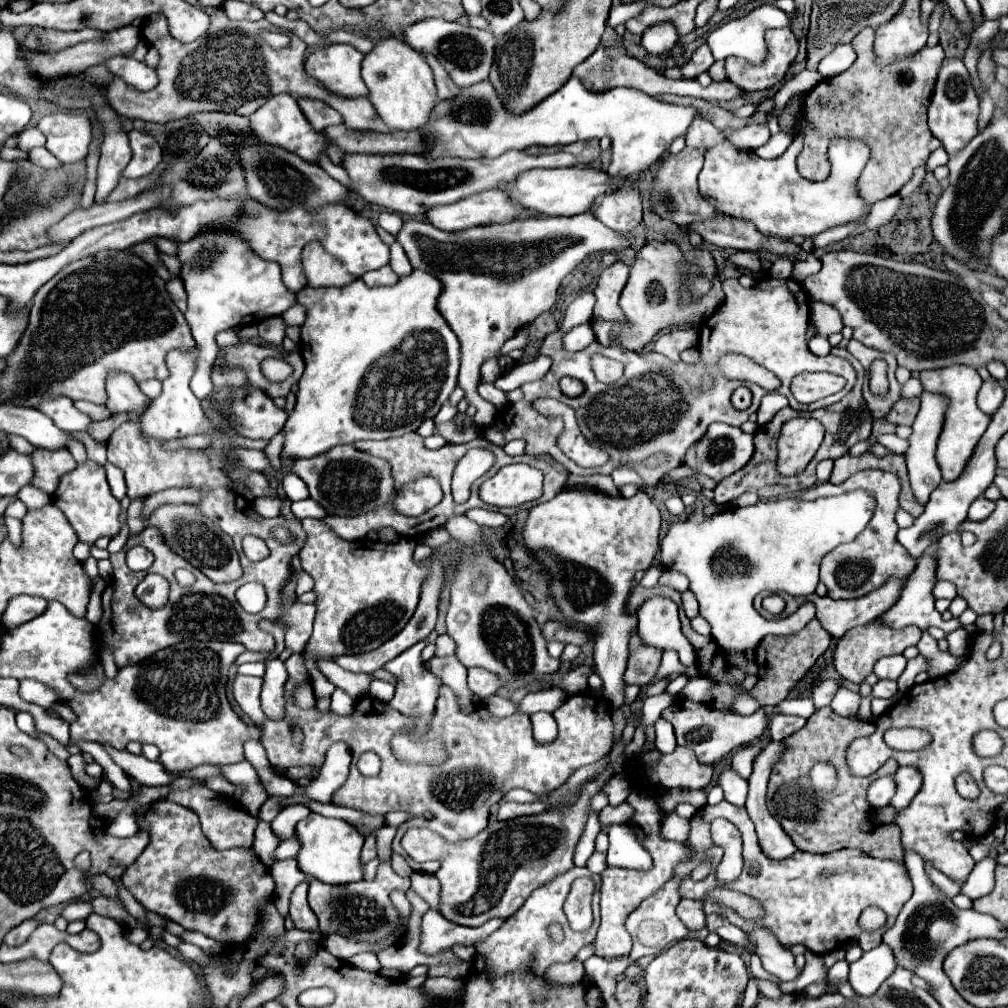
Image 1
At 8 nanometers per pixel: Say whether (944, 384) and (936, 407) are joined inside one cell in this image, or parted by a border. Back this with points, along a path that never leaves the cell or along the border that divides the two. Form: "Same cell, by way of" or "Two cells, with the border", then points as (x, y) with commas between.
Two cells, with the border (924, 391), (944, 394), (950, 399), (950, 404), (944, 417), (943, 431), (939, 436), (936, 449), (936, 459), (942, 472), (942, 481)

